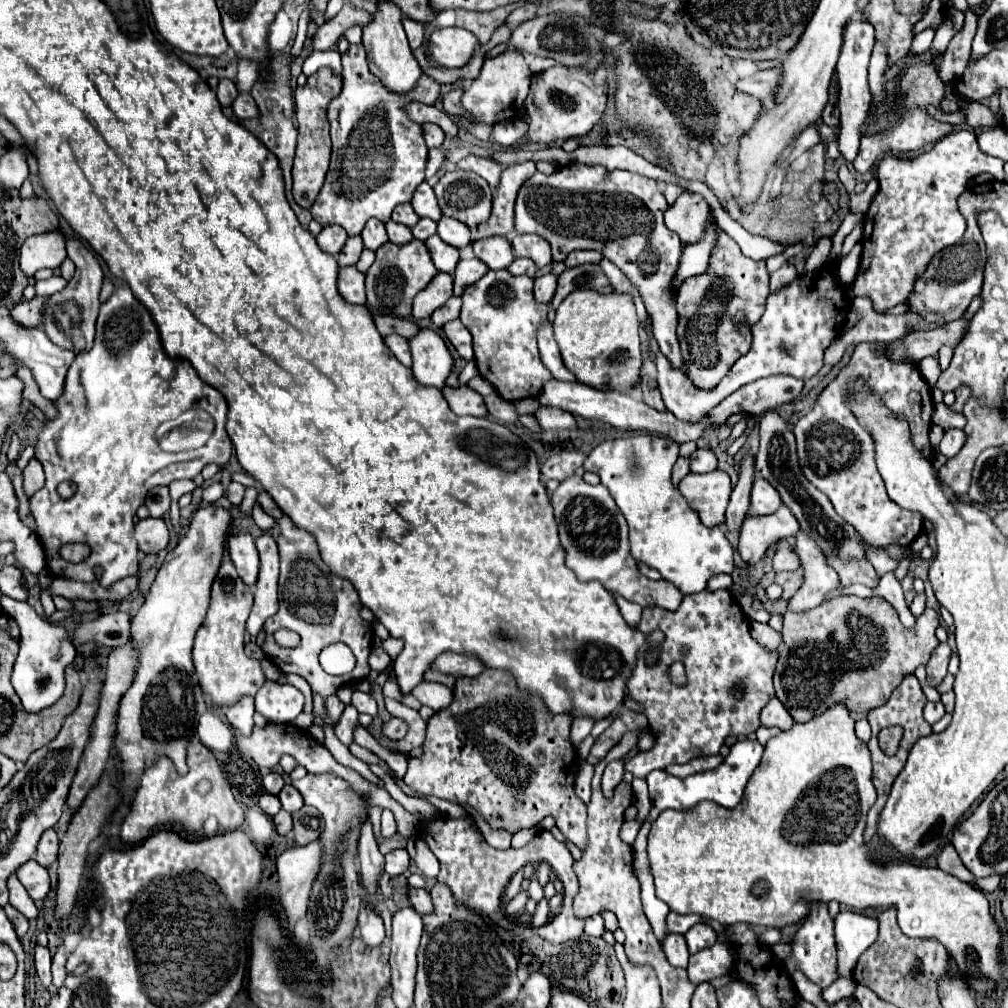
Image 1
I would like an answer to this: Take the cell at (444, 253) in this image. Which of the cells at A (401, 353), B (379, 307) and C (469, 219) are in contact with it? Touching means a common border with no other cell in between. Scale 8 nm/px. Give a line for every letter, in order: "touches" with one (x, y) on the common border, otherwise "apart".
A: apart
B: touches (430, 256)
C: apart

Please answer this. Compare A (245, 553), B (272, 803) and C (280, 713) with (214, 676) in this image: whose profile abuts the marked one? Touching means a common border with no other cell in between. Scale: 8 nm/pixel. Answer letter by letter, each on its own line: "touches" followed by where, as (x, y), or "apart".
A: touches (237, 571)
B: apart
C: touches (259, 688)

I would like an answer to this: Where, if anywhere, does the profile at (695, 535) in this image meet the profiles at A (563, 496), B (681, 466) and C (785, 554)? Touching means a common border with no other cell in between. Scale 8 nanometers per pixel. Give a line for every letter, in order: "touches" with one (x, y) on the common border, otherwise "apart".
A: touches (624, 518)
B: touches (671, 473)
C: apart

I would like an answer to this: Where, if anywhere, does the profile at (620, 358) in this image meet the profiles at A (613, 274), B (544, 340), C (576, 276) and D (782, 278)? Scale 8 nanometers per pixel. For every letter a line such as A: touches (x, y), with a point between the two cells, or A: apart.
A: touches (633, 303)
B: touches (560, 354)
C: touches (583, 288)
D: apart

